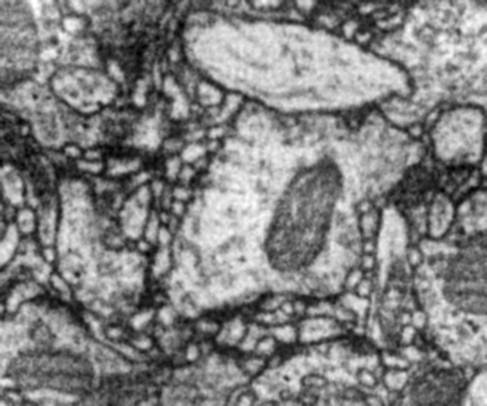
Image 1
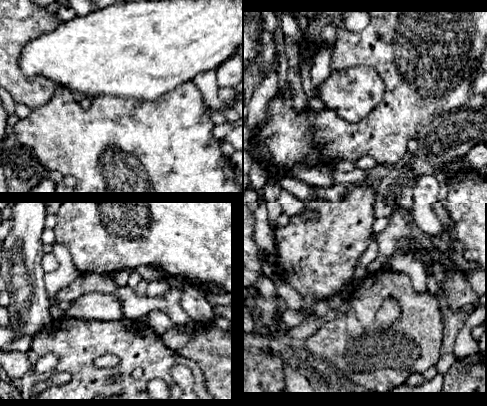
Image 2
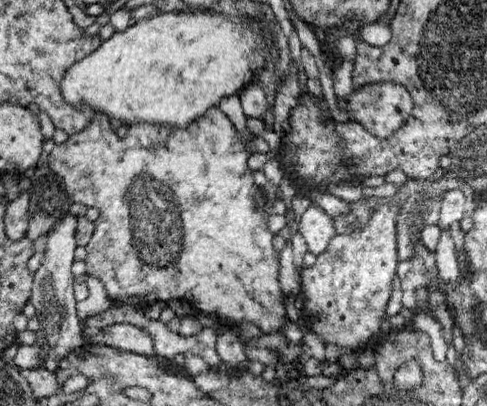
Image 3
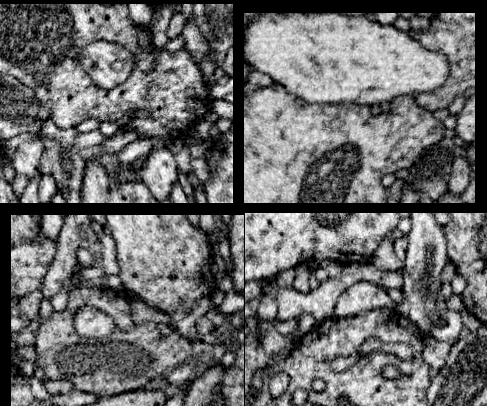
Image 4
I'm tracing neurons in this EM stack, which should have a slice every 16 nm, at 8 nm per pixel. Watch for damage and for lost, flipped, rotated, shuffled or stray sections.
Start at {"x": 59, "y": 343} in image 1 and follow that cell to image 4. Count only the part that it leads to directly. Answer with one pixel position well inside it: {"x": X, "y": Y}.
{"x": 138, "y": 351}

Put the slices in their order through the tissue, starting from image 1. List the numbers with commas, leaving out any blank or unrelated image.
1, 2, 3, 4

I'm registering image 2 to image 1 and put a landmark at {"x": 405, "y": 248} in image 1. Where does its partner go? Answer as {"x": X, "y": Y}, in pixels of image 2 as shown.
{"x": 13, "y": 222}

